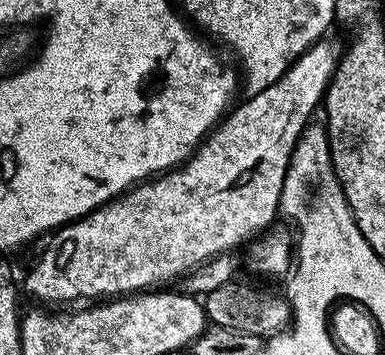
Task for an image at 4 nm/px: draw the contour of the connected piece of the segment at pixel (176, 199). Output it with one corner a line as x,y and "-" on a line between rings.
321,40
319,42
314,43
314,45
307,52
305,52
305,54
301,54
300,59
298,59
298,61
296,61
296,63
294,63
294,65
290,67
290,69
284,75
282,75
277,82
275,82
274,84
270,84
270,88
266,88
262,92
258,92
257,94
253,94
251,96
245,97
243,99
245,102
242,103
241,106
239,106
239,104
233,105
231,109
229,109
228,113
225,114
224,117
221,118
220,121
216,123
212,133
209,134
208,137
205,138
204,141
201,142
200,145
197,146
195,150
193,150
191,156
187,160
185,160
182,165
177,166
176,169
174,170
166,170
164,171
163,174
157,174
156,177
154,178
149,178
145,181
136,183
136,185
133,186
131,190
125,190
123,194
118,195
117,198
113,198
112,201
108,202
106,205
100,206
98,209
90,211
87,214
87,216
85,216
85,218
78,218
76,219
75,222
70,222
66,226
59,227
59,229
57,229
55,233
53,233
51,237
47,239
47,241
49,240
49,242
48,242
48,247
46,247
44,250
44,255
42,255
41,258
38,259
37,262
34,263
33,266
29,268
28,275
25,276
24,282
22,278
23,293
25,290
25,292
28,293
29,296
32,297
34,301
36,301
33,303
43,304
45,307
48,308
60,308
63,307
60,306
63,304
63,302
76,302
72,304
83,303
80,302
83,300
83,298
92,298
88,300
111,300
121,296
127,296
129,294
151,292
157,288
167,287
169,284
179,283
181,279
183,279
184,275
190,273
191,270
198,269
198,267
204,265
204,263
209,262
211,258
216,258
220,254
227,254
229,252
235,251
237,249
235,246
242,245
241,247
243,247
245,243
247,243
249,240
255,239
257,235
259,235
261,232
267,231
269,227
271,227
273,223
275,223
272,221
275,220
276,214
278,215
278,211
280,210
280,197
282,196
282,192
284,191
284,181
286,180
286,172
288,171
288,165
290,164
290,160
292,159
292,153
294,152
294,148
298,144
298,140
300,139
300,137
304,135
304,129
306,129
308,125
310,125
310,123
313,121
312,113
314,113
315,110
317,113
318,107
321,105
321,103
323,103
324,94
326,93
326,91
328,90
328,86
332,82
332,77
334,76
334,72
336,71
336,66
338,65
338,63
340,63
340,55
342,53
341,43
338,44
336,42
328,42
328,41
329,40

